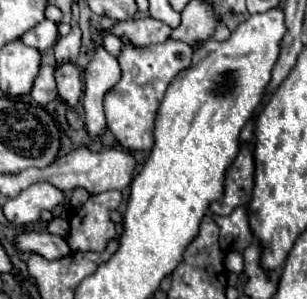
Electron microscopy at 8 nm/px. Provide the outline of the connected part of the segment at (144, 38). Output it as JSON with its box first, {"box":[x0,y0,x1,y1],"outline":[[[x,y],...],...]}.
{"box":[103,17,171,47],"outline":[[[141,17],[141,19],[121,21],[109,29],[103,29],[103,35],[109,35],[109,33],[117,37],[127,37],[131,43],[139,47],[147,47],[155,43],[165,43],[171,35],[171,27],[153,17]]]}

